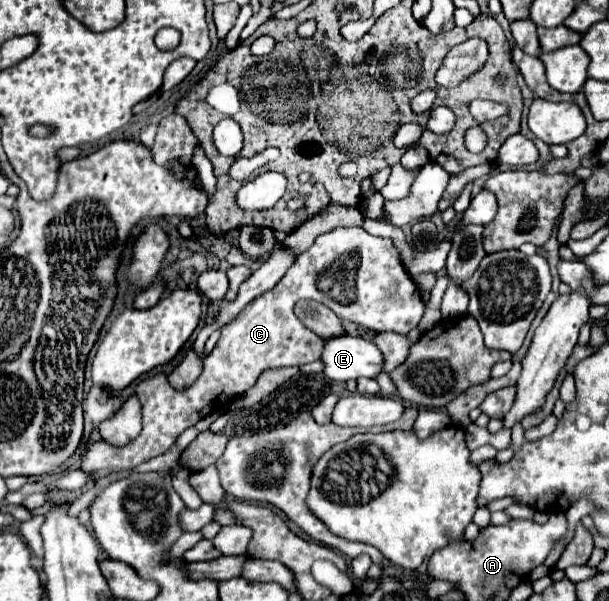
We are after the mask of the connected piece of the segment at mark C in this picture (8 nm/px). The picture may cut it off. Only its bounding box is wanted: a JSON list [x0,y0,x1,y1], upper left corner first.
[81,228,425,482]

